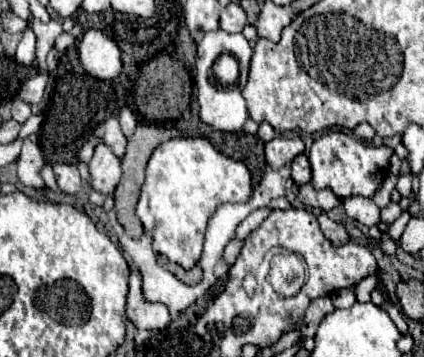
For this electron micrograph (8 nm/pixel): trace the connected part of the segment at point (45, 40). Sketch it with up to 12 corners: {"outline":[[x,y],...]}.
{"outline":[[31,17],[36,36],[36,62],[47,73],[47,54],[58,35],[59,22],[43,23]]}

